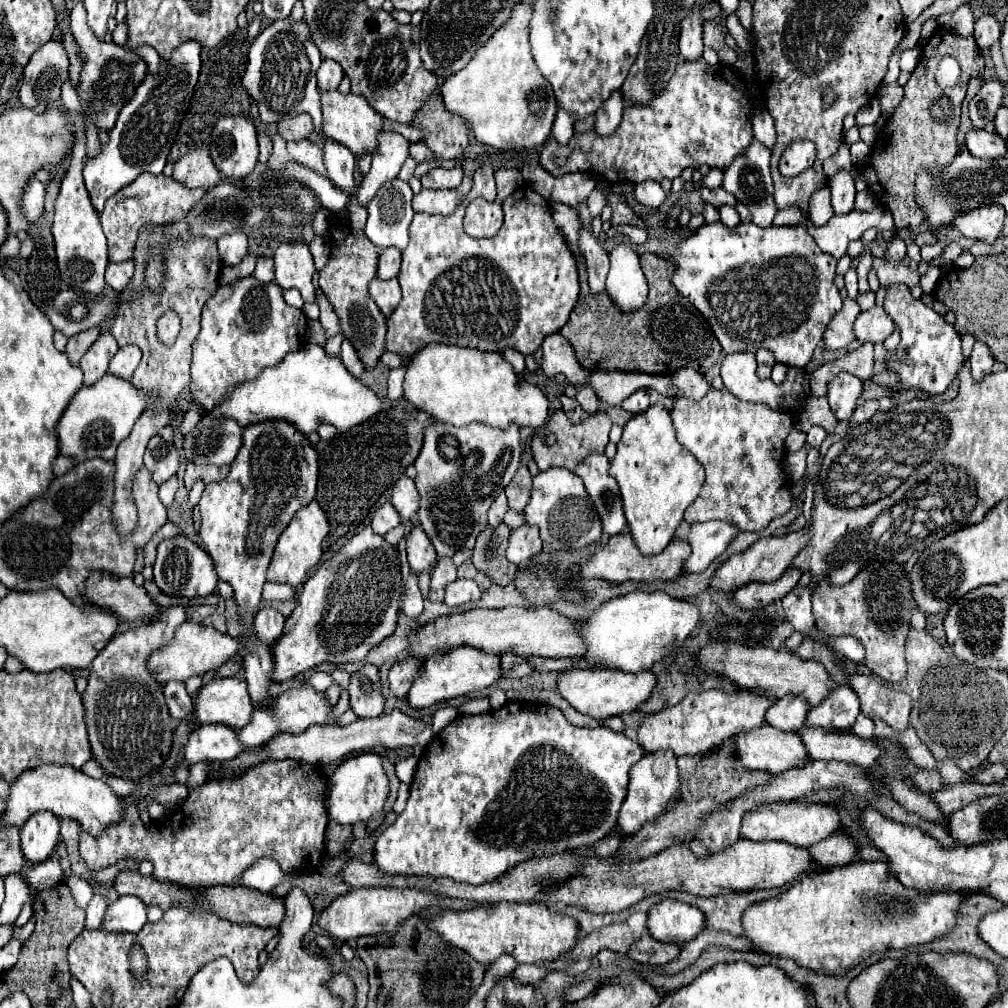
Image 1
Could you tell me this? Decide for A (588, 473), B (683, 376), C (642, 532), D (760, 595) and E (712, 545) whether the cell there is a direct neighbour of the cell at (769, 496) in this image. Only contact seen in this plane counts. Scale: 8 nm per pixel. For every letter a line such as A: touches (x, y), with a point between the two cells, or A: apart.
A: apart
B: touches (693, 399)
C: touches (693, 456)
D: apart
E: touches (719, 520)

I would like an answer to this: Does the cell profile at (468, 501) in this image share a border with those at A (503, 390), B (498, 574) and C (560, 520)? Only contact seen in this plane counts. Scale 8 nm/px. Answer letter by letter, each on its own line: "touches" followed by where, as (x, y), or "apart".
A: touches (476, 422)
B: touches (477, 536)
C: apart

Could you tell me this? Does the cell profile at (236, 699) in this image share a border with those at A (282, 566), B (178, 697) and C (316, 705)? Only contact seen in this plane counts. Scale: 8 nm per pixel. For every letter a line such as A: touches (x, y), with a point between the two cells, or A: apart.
A: apart
B: touches (192, 705)
C: touches (249, 721)

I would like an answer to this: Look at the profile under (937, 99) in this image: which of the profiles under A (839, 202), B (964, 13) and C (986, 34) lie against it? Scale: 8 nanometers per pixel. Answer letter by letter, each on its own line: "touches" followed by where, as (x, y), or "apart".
A: touches (846, 171)
B: touches (959, 34)
C: touches (975, 42)

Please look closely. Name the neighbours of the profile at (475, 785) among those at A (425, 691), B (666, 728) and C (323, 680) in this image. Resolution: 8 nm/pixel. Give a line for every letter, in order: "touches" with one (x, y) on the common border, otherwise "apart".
A: apart
B: touches (641, 745)
C: apart

